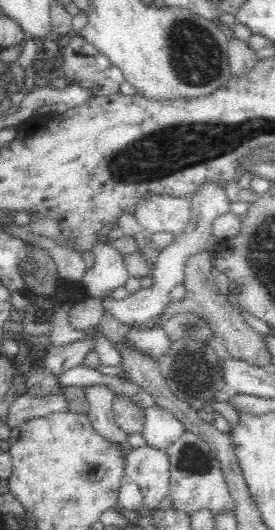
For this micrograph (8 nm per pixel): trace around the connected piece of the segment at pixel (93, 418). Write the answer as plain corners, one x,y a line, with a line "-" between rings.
89,385
84,387
90,410
86,413
89,424
101,438
121,446
123,456
127,457
132,447
127,441
127,434
115,423
112,403
116,394
107,386

